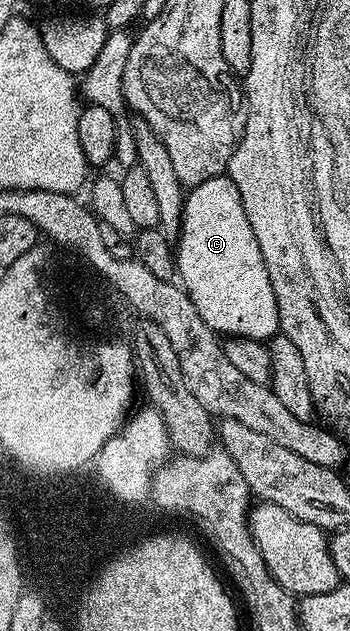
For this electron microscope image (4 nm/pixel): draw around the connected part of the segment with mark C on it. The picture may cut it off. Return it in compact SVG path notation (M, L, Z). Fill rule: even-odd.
M228 174L207 178L207 182L199 182L188 189L183 206L181 230L175 241L175 259L180 287L185 289L195 310L199 310L199 318L207 322L212 332L225 338L246 336L262 342L278 335L281 323L275 302L275 290L271 286L271 278L267 274L267 266L259 250L255 230L251 230L251 222L247 222L243 198L239 198L239 189L235 187L235 182L231 182Z

